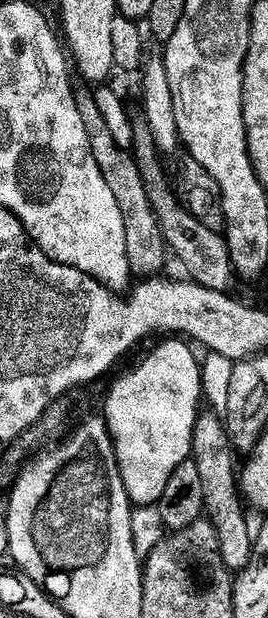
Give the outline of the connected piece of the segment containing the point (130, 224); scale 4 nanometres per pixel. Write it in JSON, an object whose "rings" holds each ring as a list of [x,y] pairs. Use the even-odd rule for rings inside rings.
{"rings":[[[78,93],[77,107],[79,116],[83,116],[87,136],[91,140],[91,152],[95,156],[95,164],[99,164],[99,172],[103,172],[103,180],[107,180],[107,188],[111,188],[111,192],[115,195],[115,204],[119,204],[119,212],[123,212],[123,228],[127,232],[127,260],[130,267],[134,271],[138,270],[141,276],[156,275],[165,266],[167,243],[159,220],[151,208],[151,200],[147,196],[143,176],[137,167],[137,159],[130,151],[124,150],[115,142],[92,93]]]}

